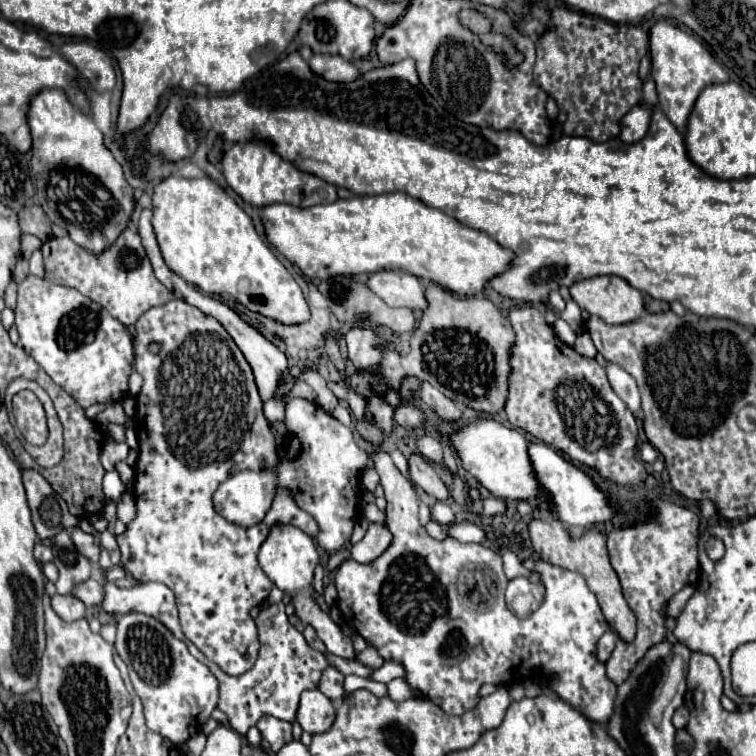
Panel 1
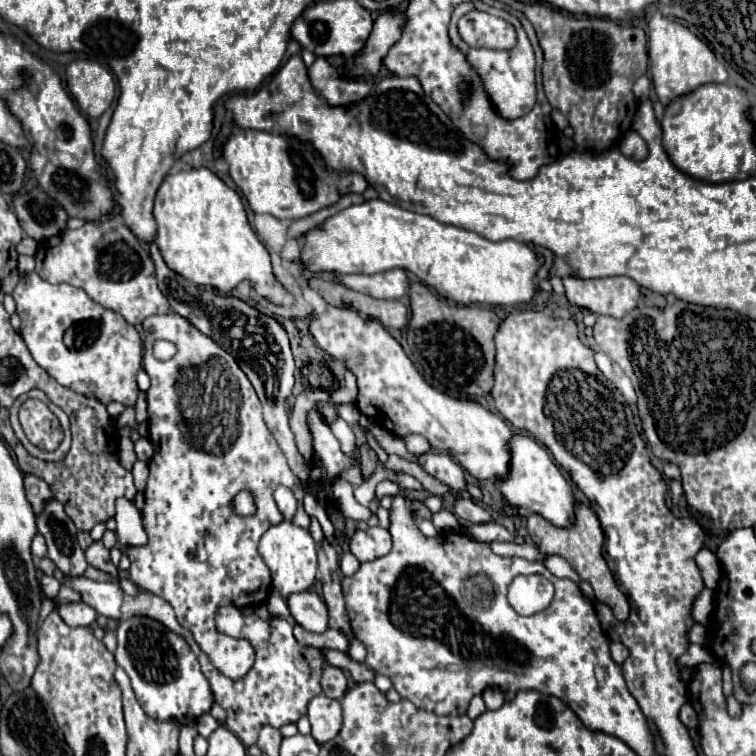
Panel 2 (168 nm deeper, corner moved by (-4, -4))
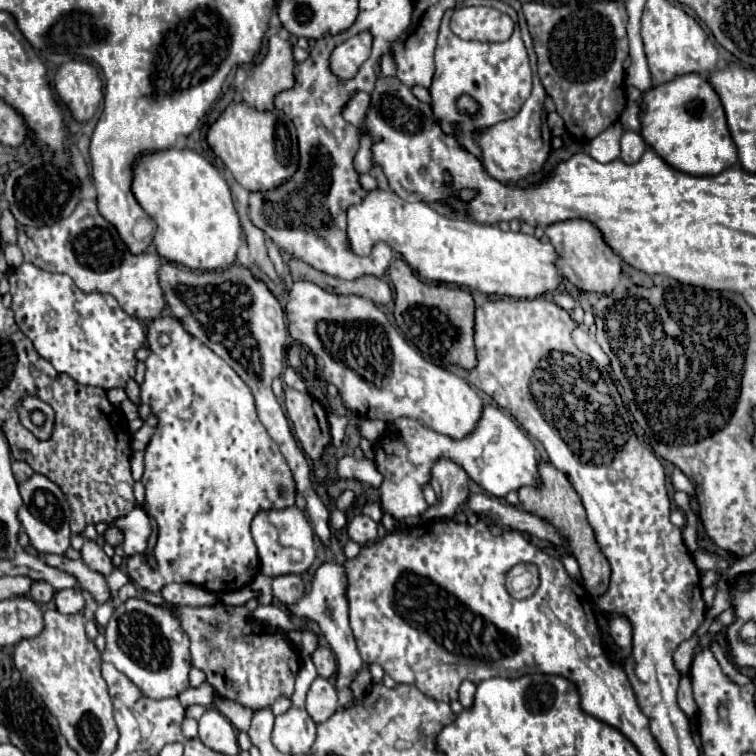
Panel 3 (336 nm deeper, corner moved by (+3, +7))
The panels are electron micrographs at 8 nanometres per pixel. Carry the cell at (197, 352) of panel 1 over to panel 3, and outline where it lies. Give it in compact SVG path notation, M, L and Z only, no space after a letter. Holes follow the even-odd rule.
M170 316L156 318L150 324L148 344L152 354L144 362L146 376L140 388L142 402L148 402L158 416L158 428L144 450L146 470L142 484L146 486L146 512L158 522L158 544L154 548L158 568L150 568L142 554L136 554L128 558L128 576L150 592L160 592L160 588L170 582L200 584L210 592L244 588L260 570L258 552L250 538L250 522L260 510L288 508L294 504L296 484L292 472L278 444L262 426L250 388L220 356L188 334L182 324ZM162 332L170 336L168 346L158 344Z

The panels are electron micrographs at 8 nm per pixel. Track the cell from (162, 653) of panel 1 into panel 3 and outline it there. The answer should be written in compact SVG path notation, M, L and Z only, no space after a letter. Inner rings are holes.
M130 598L114 608L114 614L104 628L104 636L106 650L102 652L102 660L114 664L122 674L126 674L142 694L160 700L178 696L190 686L190 640L180 622L168 610L146 602L144 598Z

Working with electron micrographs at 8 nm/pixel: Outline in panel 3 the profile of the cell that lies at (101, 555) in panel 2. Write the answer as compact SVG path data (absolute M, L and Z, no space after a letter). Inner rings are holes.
M86 540L86 542L84 542L80 554L82 554L82 560L84 560L84 564L86 564L88 568L92 568L92 570L96 570L96 572L100 572L100 574L104 574L104 576L108 576L108 574L112 574L112 572L116 570L114 564L112 564L112 560L110 560L110 558L106 556L106 552L102 550L102 546L98 546L98 544L92 542L92 540Z

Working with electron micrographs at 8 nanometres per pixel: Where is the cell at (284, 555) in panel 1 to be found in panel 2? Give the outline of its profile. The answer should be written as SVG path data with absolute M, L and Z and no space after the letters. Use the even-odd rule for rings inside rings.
M281 521L279 525L273 525L261 537L259 555L269 567L273 577L273 587L281 593L281 597L307 591L313 585L317 573L317 551L315 551L315 541L307 529L301 529L291 521Z

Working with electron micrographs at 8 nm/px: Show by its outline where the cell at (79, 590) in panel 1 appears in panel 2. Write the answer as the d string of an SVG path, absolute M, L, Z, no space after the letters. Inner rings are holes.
M65 583L61 585L61 589L59 589L59 595L57 595L57 599L55 599L55 603L57 605L61 605L61 603L79 603L81 601L81 595L75 591L75 589L71 589L71 587L67 587Z

